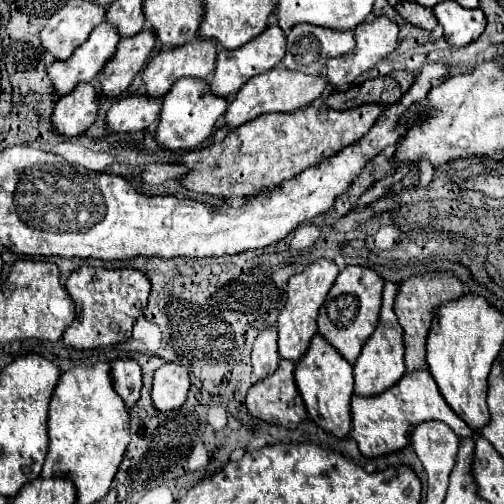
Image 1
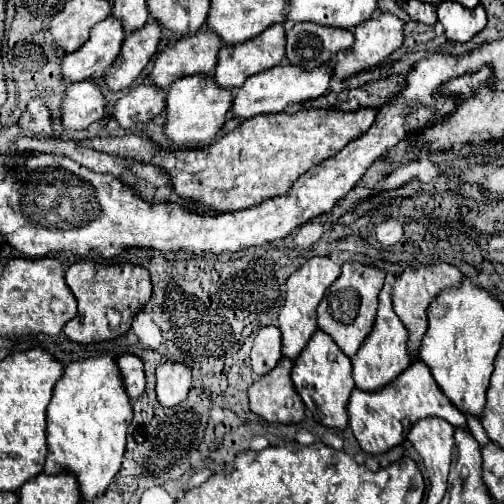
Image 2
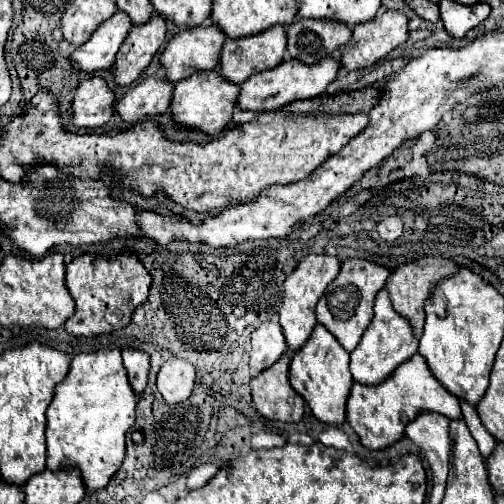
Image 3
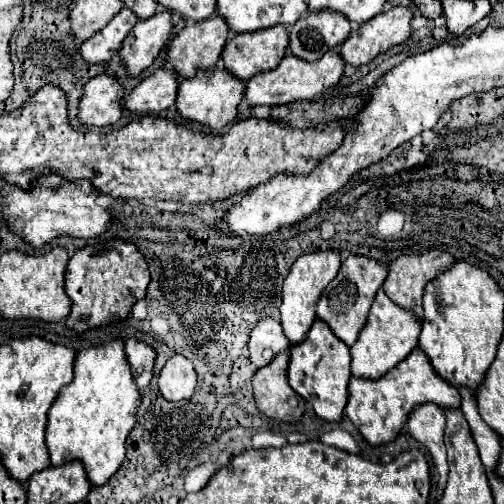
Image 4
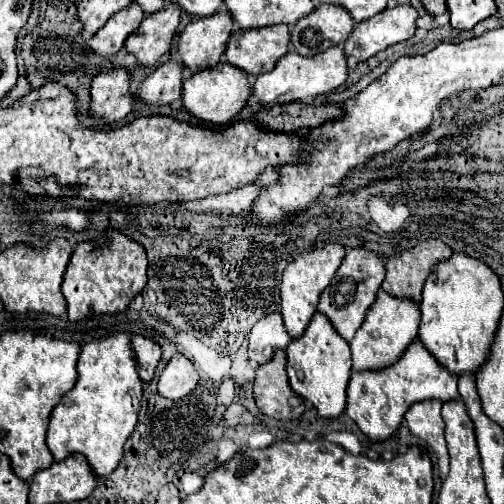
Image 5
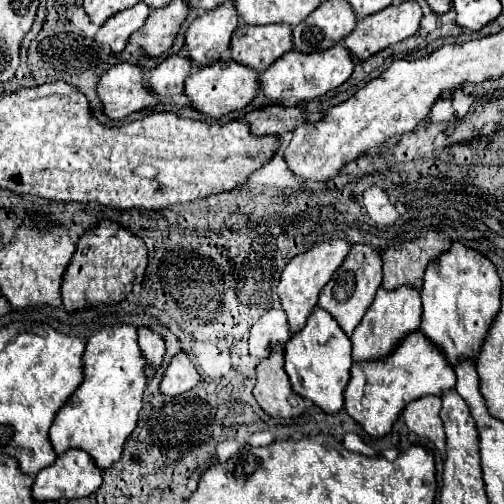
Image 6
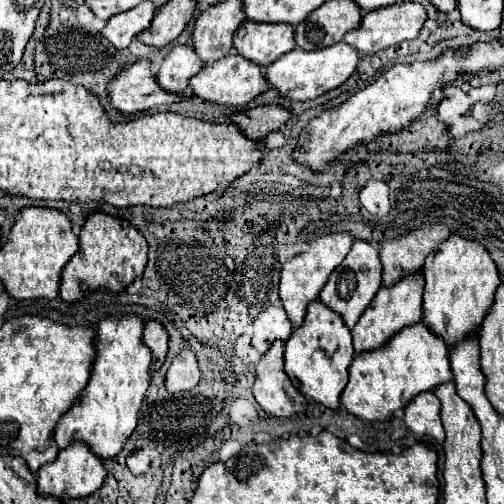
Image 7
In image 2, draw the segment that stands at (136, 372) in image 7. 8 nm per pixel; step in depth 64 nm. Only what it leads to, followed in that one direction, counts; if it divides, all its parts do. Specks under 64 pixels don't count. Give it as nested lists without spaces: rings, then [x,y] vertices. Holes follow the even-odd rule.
[[[100,354],[86,360],[70,362],[64,370],[64,376],[54,386],[54,396],[46,412],[46,438],[48,438],[48,456],[44,464],[46,474],[76,474],[84,500],[92,500],[102,494],[120,468],[120,458],[126,448],[126,434],[132,422],[132,402],[124,390],[122,374],[116,364],[114,354]]]

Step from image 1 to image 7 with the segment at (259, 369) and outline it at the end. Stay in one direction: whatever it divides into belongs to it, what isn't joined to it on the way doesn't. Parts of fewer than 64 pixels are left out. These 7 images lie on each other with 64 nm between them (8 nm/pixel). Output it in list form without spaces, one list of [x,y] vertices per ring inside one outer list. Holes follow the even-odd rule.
[[[268,306],[264,308],[256,320],[254,320],[254,334],[252,334],[252,346],[264,354],[274,340],[288,340],[292,334],[292,324],[286,316],[286,310],[282,306]]]

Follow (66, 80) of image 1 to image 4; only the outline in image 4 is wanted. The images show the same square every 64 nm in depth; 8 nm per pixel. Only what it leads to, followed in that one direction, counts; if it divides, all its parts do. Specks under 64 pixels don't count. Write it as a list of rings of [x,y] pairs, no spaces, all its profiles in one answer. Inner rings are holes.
[[[122,8],[102,30],[98,30],[82,44],[80,54],[90,64],[108,62],[122,48],[122,40],[136,26],[136,22],[138,22],[138,16],[132,10]]]

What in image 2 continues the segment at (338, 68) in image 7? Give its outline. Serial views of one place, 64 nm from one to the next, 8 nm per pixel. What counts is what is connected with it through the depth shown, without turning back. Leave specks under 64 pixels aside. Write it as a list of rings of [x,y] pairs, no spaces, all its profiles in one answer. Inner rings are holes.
[[[288,62],[278,64],[270,70],[254,74],[236,90],[232,112],[234,112],[234,116],[244,118],[244,120],[258,116],[258,114],[282,112],[290,104],[302,104],[306,100],[322,96],[328,90],[330,78],[332,78],[332,66],[330,64],[320,64],[320,68],[316,68],[312,72],[304,72],[302,68],[296,68],[296,64],[288,64]]]

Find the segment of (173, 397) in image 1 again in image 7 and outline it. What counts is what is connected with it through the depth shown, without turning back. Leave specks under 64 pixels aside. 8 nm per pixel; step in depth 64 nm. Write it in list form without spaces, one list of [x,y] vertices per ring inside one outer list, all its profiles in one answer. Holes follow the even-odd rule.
[[[182,350],[170,364],[166,374],[166,390],[168,392],[182,392],[192,390],[200,382],[200,368],[196,354],[192,350]]]

